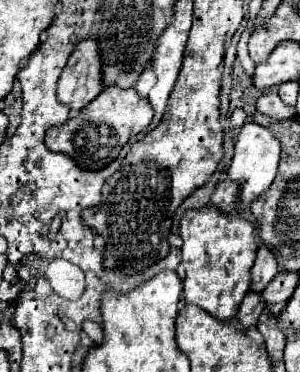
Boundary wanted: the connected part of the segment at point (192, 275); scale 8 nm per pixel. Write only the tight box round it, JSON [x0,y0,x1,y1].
[180,208,258,320]

